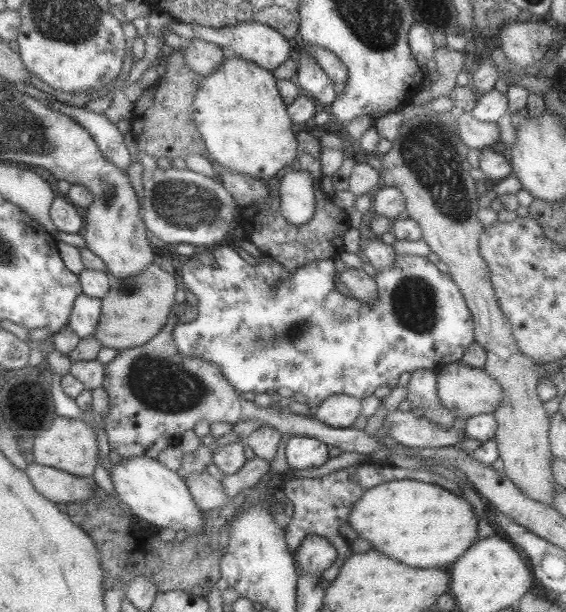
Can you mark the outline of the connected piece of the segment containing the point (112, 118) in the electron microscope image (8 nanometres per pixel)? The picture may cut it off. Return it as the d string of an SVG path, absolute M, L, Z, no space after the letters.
M129 47L129 53L124 56L124 59L121 63L121 70L115 78L115 82L112 86L111 94L111 104L104 110L103 114L111 122L111 124L116 124L122 119L131 119L132 108L134 103L129 102L124 97L124 81L128 78L130 67L133 65L134 61L130 56L131 47Z

